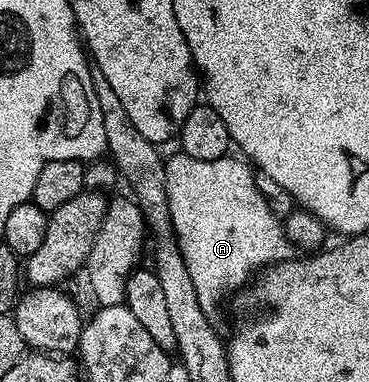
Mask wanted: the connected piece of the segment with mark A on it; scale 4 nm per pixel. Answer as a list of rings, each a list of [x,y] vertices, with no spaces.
[[[175,153],[171,159],[165,160],[166,192],[174,238],[184,257],[184,265],[188,265],[192,285],[196,285],[196,297],[200,297],[200,305],[207,313],[214,313],[229,291],[244,286],[250,278],[251,282],[256,273],[269,267],[271,263],[282,263],[292,255],[290,242],[282,228],[283,220],[277,219],[272,209],[268,209],[268,201],[264,201],[254,180],[255,172],[251,164],[241,158],[234,158],[196,161],[196,157]]]

